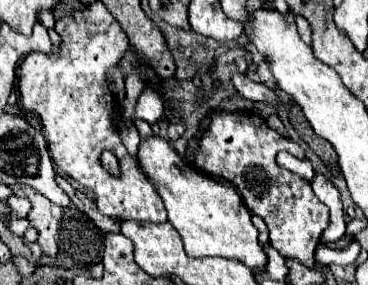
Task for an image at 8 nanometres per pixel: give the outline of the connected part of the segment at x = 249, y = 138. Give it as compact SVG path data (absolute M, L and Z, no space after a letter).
M215 113L201 137L195 163L209 175L235 185L249 211L259 215L267 223L267 229L271 229L271 245L283 257L313 267L315 247L323 229L329 225L329 207L315 197L311 183L277 165L275 157L279 151L303 155L303 149L297 143L277 135L267 127L265 119L255 113L249 113L249 117L245 113Z

